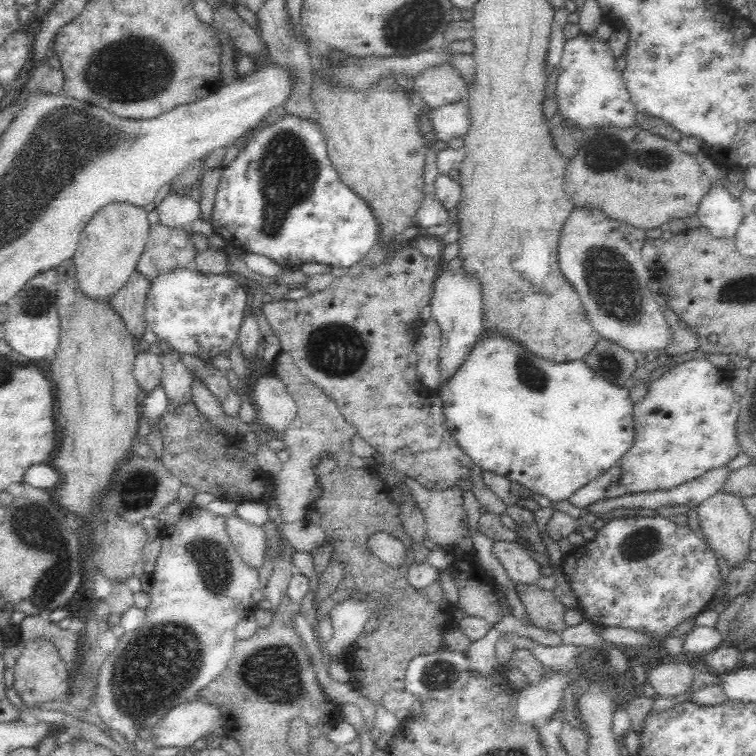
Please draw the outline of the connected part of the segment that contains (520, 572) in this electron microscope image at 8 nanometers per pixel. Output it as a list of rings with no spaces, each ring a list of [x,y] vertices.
[[[497,540],[491,551],[514,584],[533,585],[536,578],[542,575],[540,565],[522,543]]]

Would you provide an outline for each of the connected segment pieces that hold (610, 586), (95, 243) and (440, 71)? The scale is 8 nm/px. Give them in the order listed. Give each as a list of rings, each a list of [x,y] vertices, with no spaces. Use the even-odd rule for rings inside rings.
[[[656,516],[656,517],[632,517],[623,518],[618,517],[611,520],[605,526],[597,530],[595,538],[584,545],[573,547],[573,549],[566,553],[561,562],[562,572],[571,586],[572,592],[577,598],[577,608],[582,612],[584,617],[594,625],[602,627],[610,626],[624,626],[625,628],[632,628],[637,632],[646,632],[651,636],[660,638],[666,632],[671,631],[675,626],[681,624],[684,620],[693,616],[696,613],[701,613],[705,604],[708,604],[713,598],[713,594],[717,591],[721,583],[720,568],[715,556],[711,554],[707,544],[697,536],[697,533],[690,529],[685,523],[680,524],[673,518]]]
[[[112,202],[112,204],[106,204],[98,214],[94,214],[90,222],[86,224],[81,232],[78,248],[71,258],[75,264],[79,289],[84,296],[90,300],[108,301],[110,296],[114,296],[116,292],[120,292],[124,288],[124,284],[137,270],[138,260],[146,249],[150,230],[146,216],[148,216],[146,208],[138,208],[126,202]]]
[[[434,66],[414,80],[414,92],[430,110],[466,102],[469,89],[452,66]]]

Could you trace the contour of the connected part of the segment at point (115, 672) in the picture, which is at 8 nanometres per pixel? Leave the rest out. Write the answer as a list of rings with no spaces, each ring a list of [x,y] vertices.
[[[190,507],[180,516],[177,524],[160,530],[160,536],[162,538],[161,551],[156,558],[153,571],[150,573],[153,581],[153,589],[148,592],[150,604],[145,609],[146,624],[139,630],[130,633],[124,632],[120,641],[116,644],[114,652],[102,662],[102,665],[97,670],[97,683],[92,694],[92,704],[98,707],[98,715],[104,724],[114,729],[114,731],[118,731],[125,738],[127,744],[135,744],[136,740],[140,739],[140,734],[138,734],[139,730],[148,729],[152,731],[172,708],[187,700],[198,697],[200,690],[206,688],[210,682],[216,680],[217,676],[222,674],[222,671],[225,670],[231,660],[233,645],[236,642],[235,628],[242,619],[252,613],[253,604],[257,601],[258,594],[262,590],[259,568],[250,567],[242,559],[241,554],[236,550],[234,543],[227,535],[225,518],[226,515],[216,516],[207,510],[203,510],[201,507]]]

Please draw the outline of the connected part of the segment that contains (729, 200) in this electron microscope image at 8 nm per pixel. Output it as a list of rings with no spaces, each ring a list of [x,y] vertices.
[[[712,182],[708,192],[701,198],[697,215],[701,226],[715,238],[734,238],[741,223],[743,212],[738,197],[717,182]]]

